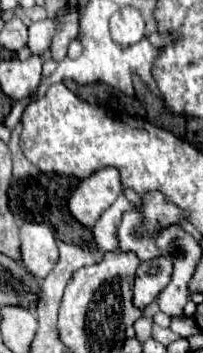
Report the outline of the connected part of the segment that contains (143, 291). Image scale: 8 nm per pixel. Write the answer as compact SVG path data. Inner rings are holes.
M164 256L142 262L136 270L136 280L134 280L134 306L136 308L146 308L170 282L172 274L172 262L166 260Z

